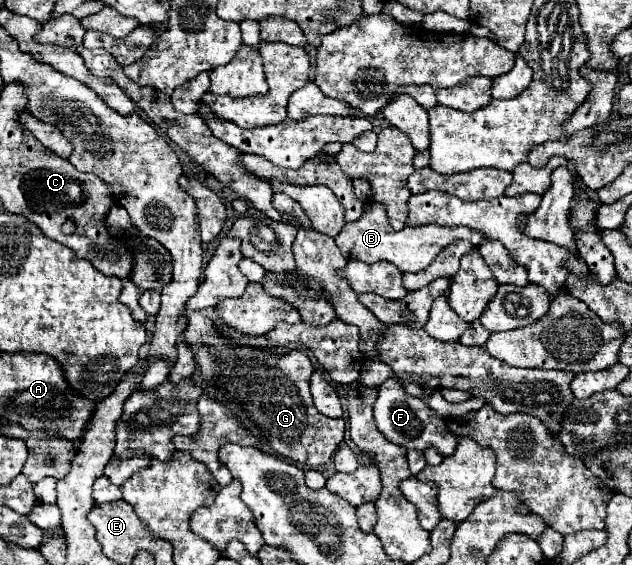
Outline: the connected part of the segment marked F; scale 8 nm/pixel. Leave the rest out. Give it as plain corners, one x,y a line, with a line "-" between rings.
388,378
378,388
378,400
374,404
374,420
380,432
394,444
404,446
404,448
414,448
414,450
426,450
428,446
434,446
442,452
442,456
450,456
456,448
456,436
448,430
446,420
436,416
420,398
408,396
404,386
400,384
398,378

